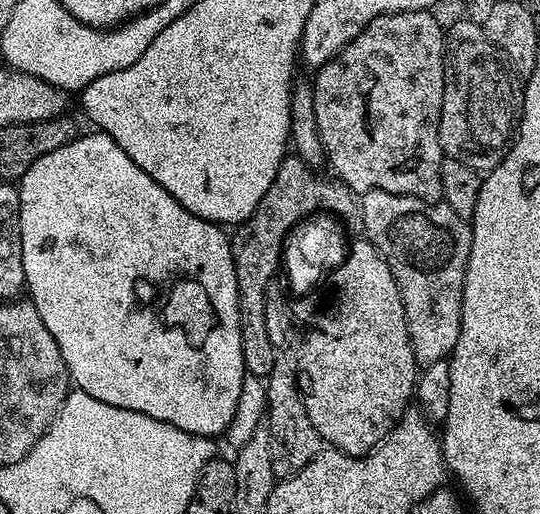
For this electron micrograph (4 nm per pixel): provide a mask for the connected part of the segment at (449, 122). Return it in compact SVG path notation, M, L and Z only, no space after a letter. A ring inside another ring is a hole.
M473 20L455 22L444 34L444 93L438 138L447 159L466 162L474 171L487 174L504 161L518 135L520 117L524 115L524 84L498 46L486 38L483 23L475 24Z

